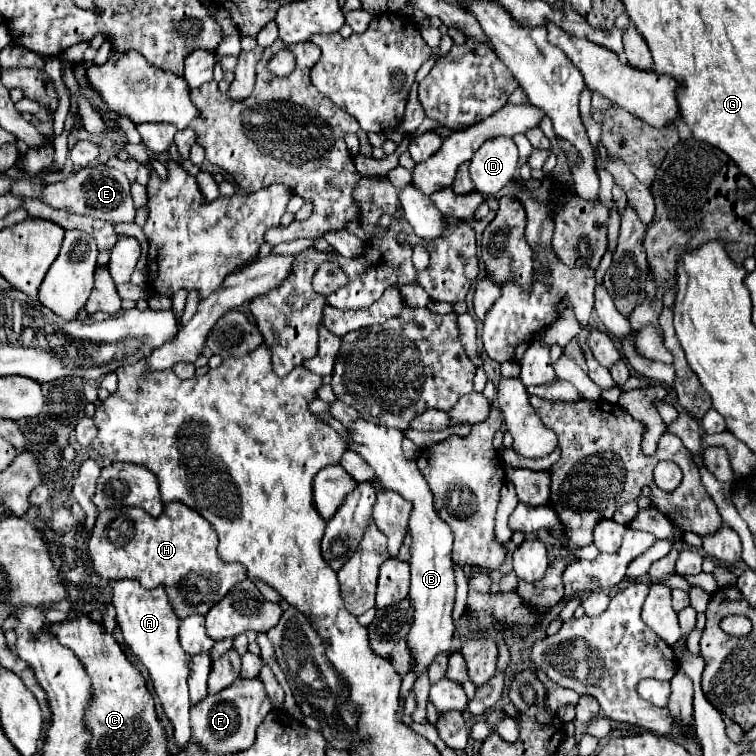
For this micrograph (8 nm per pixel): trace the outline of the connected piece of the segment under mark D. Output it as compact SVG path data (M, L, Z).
M491 139L483 143L469 161L469 175L475 191L485 195L499 193L517 171L517 147L513 139Z

